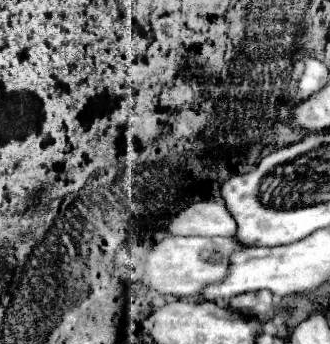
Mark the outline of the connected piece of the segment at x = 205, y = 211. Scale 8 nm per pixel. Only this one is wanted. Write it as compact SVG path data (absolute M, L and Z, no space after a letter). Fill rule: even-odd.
M201 199L197 203L187 205L183 211L179 211L171 221L167 223L167 231L171 233L168 237L184 237L174 235L235 235L235 219L229 215L227 207L223 201L211 201L211 199Z

